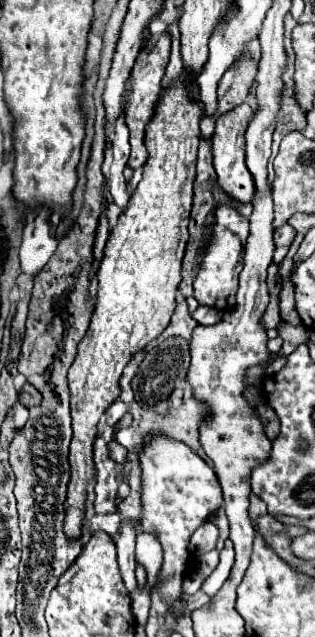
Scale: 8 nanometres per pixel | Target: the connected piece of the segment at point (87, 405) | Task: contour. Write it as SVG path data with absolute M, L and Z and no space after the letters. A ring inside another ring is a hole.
M182 76L172 82L160 96L160 102L156 106L154 118L146 126L146 150L148 160L144 164L144 176L130 196L128 206L118 216L116 226L110 232L108 244L104 248L104 258L100 262L98 278L98 300L96 310L92 314L90 328L82 342L78 344L78 354L74 364L68 370L68 382L70 382L70 408L72 408L72 442L70 442L70 482L68 482L68 498L64 502L66 518L64 518L64 534L68 540L78 540L82 534L82 526L86 520L86 488L92 478L96 478L96 466L94 466L94 440L98 434L98 422L102 414L110 408L110 404L120 396L120 378L124 368L128 366L128 360L140 350L148 346L148 342L156 340L162 330L168 326L174 306L176 306L176 290L180 284L180 264L184 256L184 248L188 242L188 218L192 210L192 182L196 178L196 152L198 152L198 140L200 140L200 108L192 104L192 98L188 96L188 90L184 86Z

